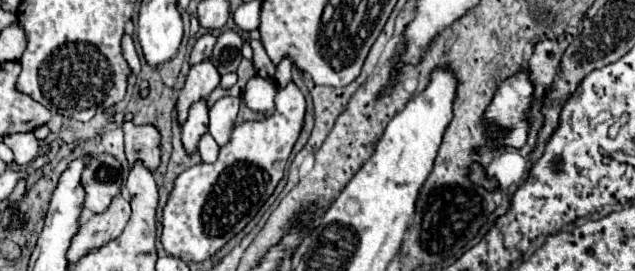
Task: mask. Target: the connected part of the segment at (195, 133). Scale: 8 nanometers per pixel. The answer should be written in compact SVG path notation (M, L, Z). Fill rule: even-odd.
M200 98L188 110L188 118L182 124L182 142L188 152L196 150L202 134L208 132L208 98Z

